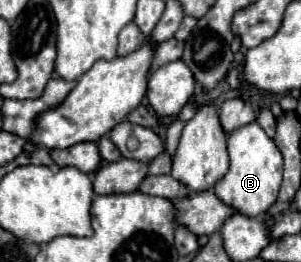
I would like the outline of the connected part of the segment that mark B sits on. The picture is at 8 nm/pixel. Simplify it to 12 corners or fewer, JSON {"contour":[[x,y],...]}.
{"contour":[[253,121],[227,137],[215,195],[257,217],[277,201],[283,157]]}

